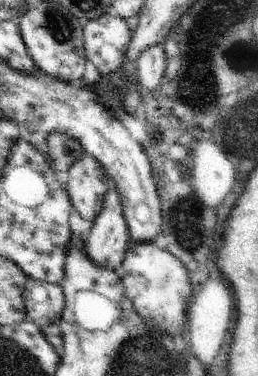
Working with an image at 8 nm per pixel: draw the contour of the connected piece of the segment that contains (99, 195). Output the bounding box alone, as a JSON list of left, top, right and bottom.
[67,153,110,227]

